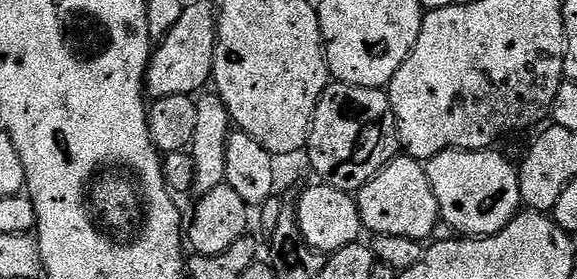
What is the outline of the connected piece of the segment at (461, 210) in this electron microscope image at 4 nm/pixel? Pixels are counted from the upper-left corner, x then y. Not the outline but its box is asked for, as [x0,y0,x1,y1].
[426,149,523,237]

